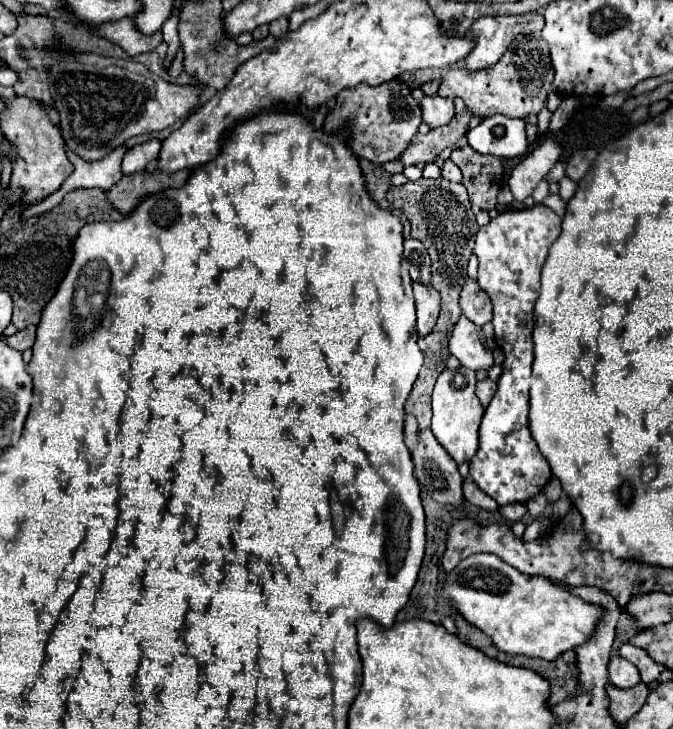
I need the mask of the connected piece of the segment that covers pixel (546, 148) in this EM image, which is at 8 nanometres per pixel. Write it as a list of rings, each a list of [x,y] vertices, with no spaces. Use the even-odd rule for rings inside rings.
[[[547,139],[541,145],[535,147],[533,153],[529,153],[511,173],[509,177],[509,187],[511,193],[517,201],[525,201],[533,189],[537,187],[537,183],[541,179],[545,179],[549,175],[549,171],[553,169],[553,165],[561,159],[563,153],[563,145],[559,141]]]

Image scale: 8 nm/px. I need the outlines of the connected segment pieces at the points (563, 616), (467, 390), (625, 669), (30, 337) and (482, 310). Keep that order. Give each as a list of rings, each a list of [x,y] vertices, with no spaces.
[[[489,553],[471,555],[451,575],[447,573],[445,597],[467,621],[487,633],[499,651],[545,661],[553,661],[561,653],[587,643],[605,615],[601,605],[585,603],[549,579],[521,573]]]
[[[467,367],[459,369],[445,369],[433,389],[433,421],[431,431],[443,449],[455,459],[457,465],[471,461],[475,451],[479,449],[479,425],[483,417],[483,407],[475,395],[475,371]]]
[[[613,657],[609,661],[609,681],[621,689],[629,689],[641,683],[639,669],[623,657]]]
[[[27,327],[27,329],[19,331],[19,333],[13,335],[13,337],[5,337],[5,341],[7,341],[9,347],[13,347],[13,349],[17,349],[17,351],[25,351],[25,349],[33,347],[35,331],[37,331],[37,327]]]
[[[467,279],[461,291],[461,309],[463,315],[469,317],[475,325],[483,327],[485,323],[491,323],[493,319],[493,305],[489,295],[477,285],[477,281]]]

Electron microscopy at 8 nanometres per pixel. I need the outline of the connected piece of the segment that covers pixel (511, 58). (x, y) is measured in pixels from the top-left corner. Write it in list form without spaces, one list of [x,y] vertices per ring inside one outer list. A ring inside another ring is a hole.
[[[529,35],[529,37],[517,37],[507,53],[497,61],[493,67],[481,69],[477,73],[467,73],[461,67],[451,67],[451,71],[443,77],[439,95],[441,97],[461,97],[467,105],[467,109],[479,117],[491,117],[495,113],[503,113],[509,117],[521,117],[525,119],[529,113],[539,113],[545,103],[547,95],[551,91],[553,83],[553,69],[549,69],[549,75],[543,75],[543,55],[549,59],[549,49],[547,43],[539,35]]]

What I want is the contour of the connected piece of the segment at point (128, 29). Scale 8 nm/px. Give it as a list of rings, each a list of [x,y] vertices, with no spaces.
[[[123,19],[119,23],[113,21],[111,25],[105,25],[103,29],[99,29],[97,33],[103,35],[105,39],[117,43],[131,57],[139,55],[139,53],[145,53],[145,51],[151,51],[163,41],[161,31],[157,31],[153,35],[145,35],[135,27],[135,23],[131,19]]]

